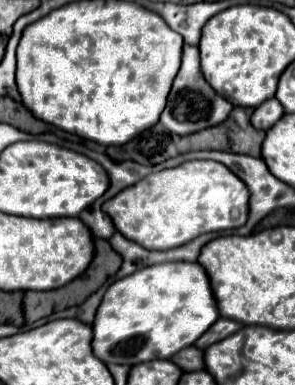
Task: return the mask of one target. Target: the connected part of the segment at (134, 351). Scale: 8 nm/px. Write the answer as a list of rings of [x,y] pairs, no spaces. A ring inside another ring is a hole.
[[[159,263],[115,281],[91,323],[93,355],[105,365],[137,365],[167,359],[195,343],[217,321],[209,279],[199,263]]]

